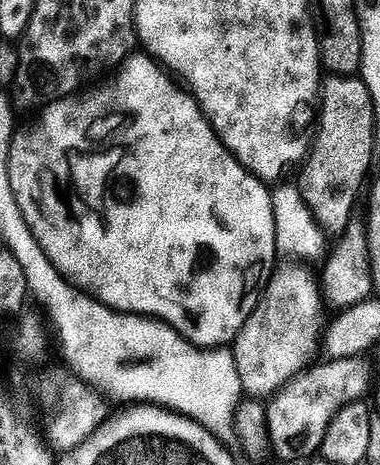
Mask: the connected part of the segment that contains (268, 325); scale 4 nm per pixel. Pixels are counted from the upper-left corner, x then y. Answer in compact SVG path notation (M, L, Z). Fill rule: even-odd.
M306 266L279 269L261 291L258 307L250 313L244 328L232 343L242 389L254 398L270 400L311 365L310 353L324 334L320 278Z

